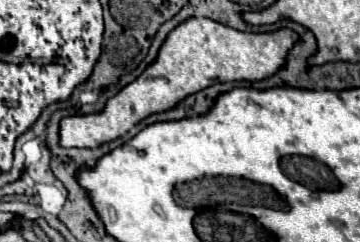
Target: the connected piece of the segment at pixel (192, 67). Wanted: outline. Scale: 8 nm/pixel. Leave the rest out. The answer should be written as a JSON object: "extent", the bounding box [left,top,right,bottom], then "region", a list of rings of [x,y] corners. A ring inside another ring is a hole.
{"extent":[59,17,297,147],"region":[[[191,17],[179,23],[163,41],[157,59],[115,97],[105,101],[105,107],[89,115],[63,117],[59,123],[61,147],[99,147],[111,139],[125,135],[137,121],[151,113],[171,109],[183,97],[197,93],[213,81],[259,81],[273,75],[283,63],[297,35],[291,29],[267,33],[245,33],[221,25],[205,17]]]}

